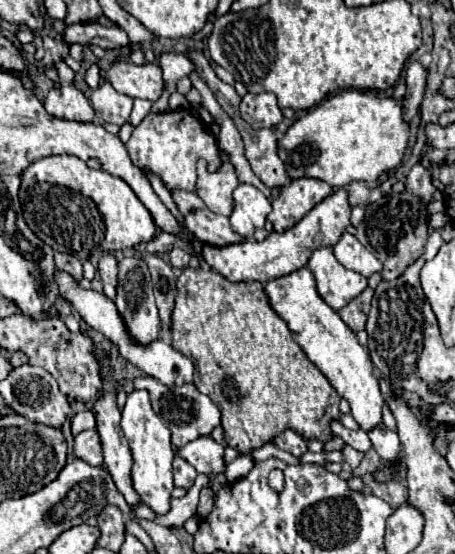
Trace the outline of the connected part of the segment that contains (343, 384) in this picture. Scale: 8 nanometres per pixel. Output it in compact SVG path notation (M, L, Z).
M301 267L289 275L277 277L265 285L267 297L275 313L285 319L295 341L301 345L305 355L317 365L317 369L329 379L337 393L349 401L351 415L363 431L371 431L383 423L383 397L379 391L377 377L369 351L357 341L355 333L341 321L341 317L317 295L313 273Z

